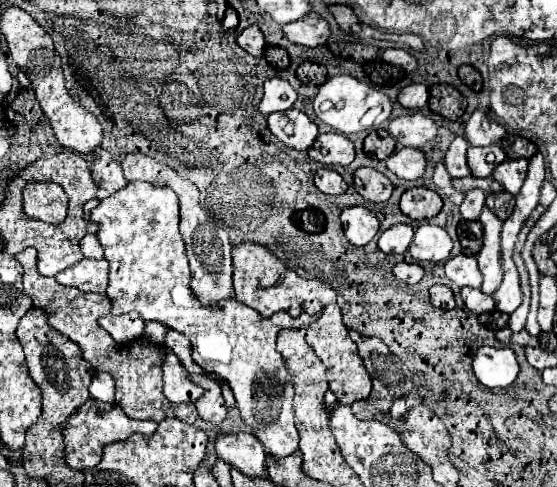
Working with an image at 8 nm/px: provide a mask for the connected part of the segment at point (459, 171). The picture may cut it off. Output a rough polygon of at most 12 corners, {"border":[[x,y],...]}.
{"border":[[456,137],[444,165],[452,177],[468,177],[468,141]]}

